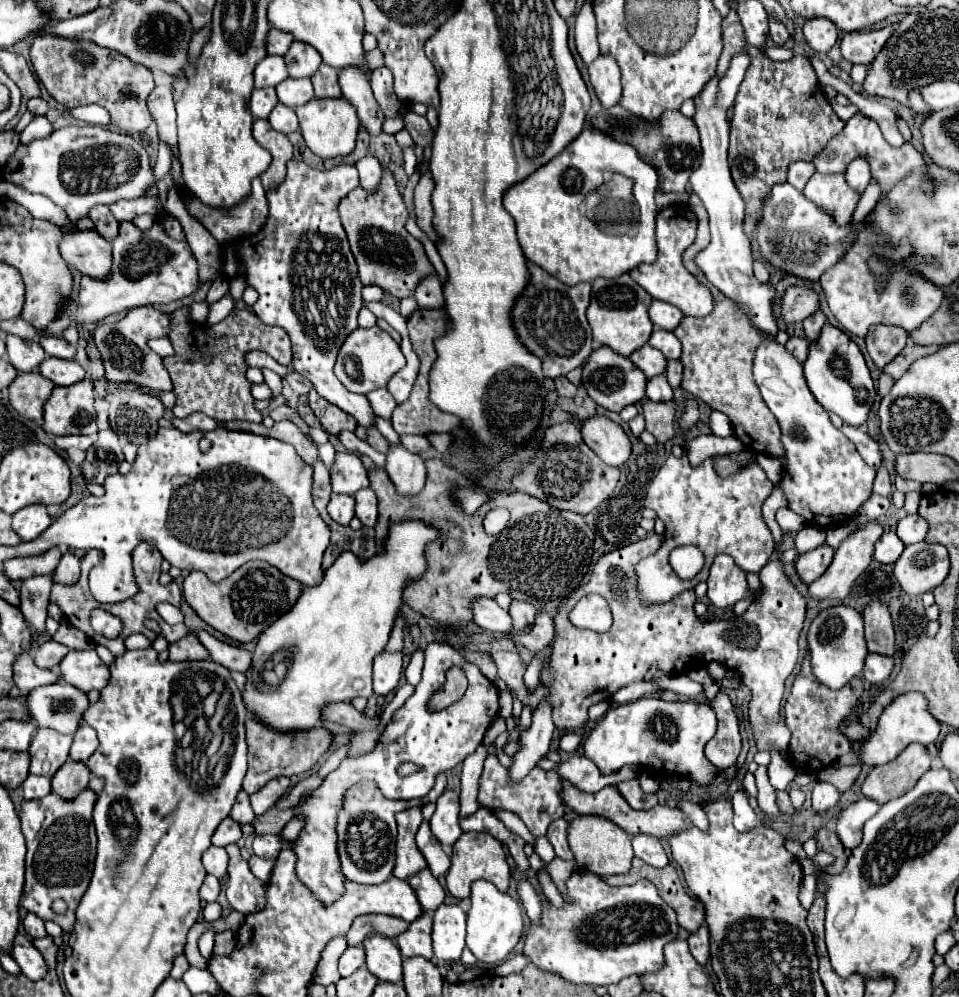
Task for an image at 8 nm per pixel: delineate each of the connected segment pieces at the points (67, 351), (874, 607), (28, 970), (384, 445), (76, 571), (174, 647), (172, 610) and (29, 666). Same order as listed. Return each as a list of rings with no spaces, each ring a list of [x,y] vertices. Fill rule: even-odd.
[[[44,336],[40,338],[40,346],[44,348],[44,352],[48,356],[54,356],[54,358],[64,358],[64,360],[74,360],[74,354],[76,354],[76,348],[72,344],[68,344],[62,336]]]
[[[870,602],[862,610],[864,626],[866,626],[866,642],[868,650],[876,654],[894,654],[894,626],[890,612],[882,602]]]
[[[16,934],[14,938],[14,950],[10,952],[16,964],[20,966],[20,972],[30,980],[40,980],[46,974],[46,962],[42,954],[34,948],[32,940],[28,936]]]
[[[358,426],[356,436],[366,440],[372,448],[376,448],[380,452],[388,452],[388,448],[390,448],[390,442],[376,430],[376,426]]]
[[[66,552],[56,568],[56,572],[52,574],[54,584],[62,584],[62,586],[72,586],[74,582],[78,582],[80,576],[80,558],[76,558],[72,552]]]
[[[186,634],[186,638],[180,638],[178,642],[170,644],[170,660],[172,662],[184,662],[184,660],[206,660],[208,650],[202,646],[196,634]]]
[[[168,602],[157,604],[156,611],[160,617],[170,625],[178,624],[184,620],[184,616],[180,609]]]
[[[22,654],[14,662],[14,682],[22,690],[22,694],[28,694],[30,690],[34,690],[38,686],[54,684],[56,680],[58,680],[58,676],[52,670],[42,670],[42,668],[34,666],[34,660],[30,658],[30,654]]]

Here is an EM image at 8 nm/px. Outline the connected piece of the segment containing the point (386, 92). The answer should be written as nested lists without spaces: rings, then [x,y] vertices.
[[[384,66],[374,70],[374,74],[370,76],[370,84],[372,84],[372,92],[386,118],[404,116],[410,110],[406,104],[398,102],[398,96],[394,94],[394,86],[392,86],[394,78],[392,78],[390,70],[386,70]]]

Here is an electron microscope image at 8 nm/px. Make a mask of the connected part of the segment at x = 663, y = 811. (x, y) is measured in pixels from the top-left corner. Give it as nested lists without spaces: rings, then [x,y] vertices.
[[[562,778],[562,802],[570,810],[574,810],[576,814],[600,814],[600,816],[606,816],[612,822],[616,822],[620,828],[624,828],[630,836],[632,834],[654,834],[658,838],[670,838],[672,834],[680,834],[680,832],[686,832],[688,828],[692,828],[690,816],[684,810],[676,808],[676,806],[672,808],[672,806],[666,806],[666,804],[658,804],[652,810],[642,810],[642,812],[638,810],[636,812],[622,798],[622,794],[618,794],[618,788],[616,786],[604,786],[600,792],[588,794],[588,792],[582,792],[576,786],[572,786],[566,778]]]

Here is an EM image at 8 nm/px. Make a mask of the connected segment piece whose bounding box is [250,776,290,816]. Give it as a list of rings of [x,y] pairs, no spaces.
[[[280,776],[280,778],[270,780],[262,790],[258,790],[256,794],[250,796],[254,812],[256,812],[258,816],[264,814],[264,812],[266,812],[268,808],[272,808],[288,790],[290,790],[290,778]]]

